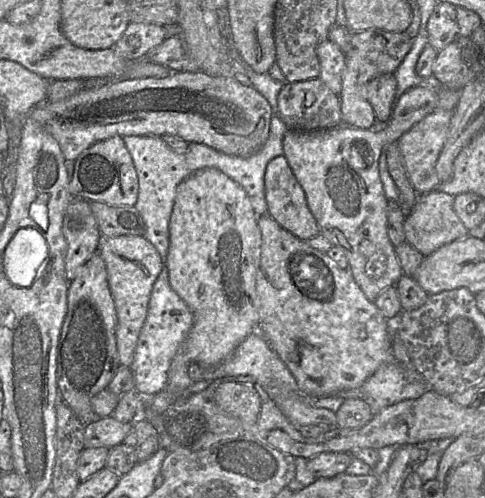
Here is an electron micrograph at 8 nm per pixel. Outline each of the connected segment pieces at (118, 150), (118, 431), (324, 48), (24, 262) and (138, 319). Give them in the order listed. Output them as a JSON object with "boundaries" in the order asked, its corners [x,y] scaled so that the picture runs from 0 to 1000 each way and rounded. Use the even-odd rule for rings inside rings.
{"boundaries":[[[[233,273],[200,285],[155,321],[144,388],[151,400],[208,406],[227,414],[272,416],[285,398],[285,353],[254,275]]],[[[231,833],[202,839],[173,853],[175,900],[229,900],[252,890],[274,863],[274,849],[252,849]]],[[[678,76],[654,92],[652,106],[660,127],[658,159],[662,159],[687,187],[699,191],[711,139],[711,108]]],[[[41,458],[8,504],[8,546],[29,574],[62,576],[85,554],[80,538],[97,516],[89,474],[70,458]]],[[[210,472],[202,508],[219,532],[223,570],[239,618],[237,673],[245,727],[247,733],[270,737],[287,669],[303,635],[313,578],[336,528],[322,498],[297,474],[225,478]]]]}

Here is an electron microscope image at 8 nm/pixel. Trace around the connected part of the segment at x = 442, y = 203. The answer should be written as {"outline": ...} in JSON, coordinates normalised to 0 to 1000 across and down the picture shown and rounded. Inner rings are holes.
{"outline":[[[891,382],[874,392],[864,392],[847,422],[839,424],[831,452],[835,482],[874,516],[909,494],[965,472],[965,462],[936,426],[934,406],[936,394],[905,382]]]}

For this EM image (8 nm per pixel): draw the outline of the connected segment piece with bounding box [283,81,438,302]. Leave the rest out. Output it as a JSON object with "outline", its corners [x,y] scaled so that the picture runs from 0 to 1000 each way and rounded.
{"outline":[[[876,163],[841,179],[814,203],[806,237],[788,261],[765,263],[703,249],[658,263],[594,259],[584,277],[584,313],[629,388],[635,418],[656,450],[658,470],[707,504],[720,546],[755,598],[767,606],[784,586],[814,572],[831,552],[798,470],[800,402],[781,353],[781,317],[800,291],[819,285],[835,265],[897,221],[901,203],[903,177],[895,165]]]}

